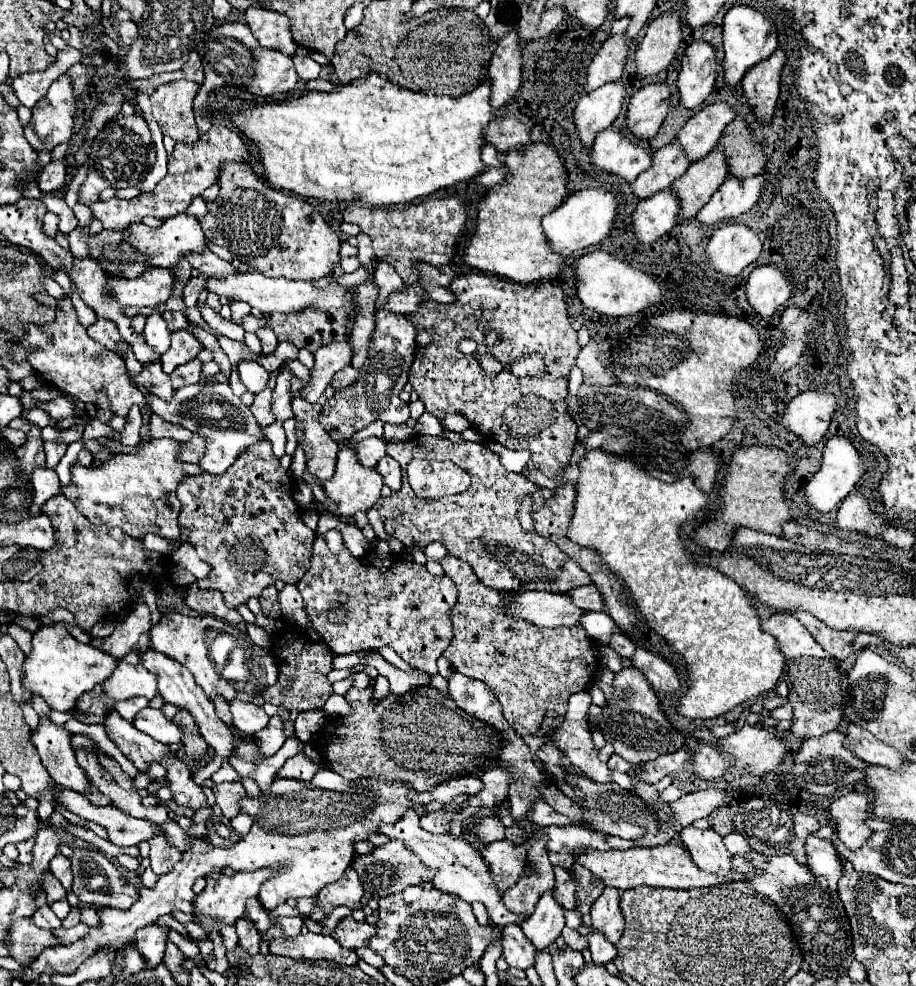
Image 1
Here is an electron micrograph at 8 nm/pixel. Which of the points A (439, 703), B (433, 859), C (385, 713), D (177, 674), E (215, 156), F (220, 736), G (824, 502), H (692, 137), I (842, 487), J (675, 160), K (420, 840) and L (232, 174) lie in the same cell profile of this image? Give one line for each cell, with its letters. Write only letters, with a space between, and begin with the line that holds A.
A C
B K
D F
E
G I
H
J
L

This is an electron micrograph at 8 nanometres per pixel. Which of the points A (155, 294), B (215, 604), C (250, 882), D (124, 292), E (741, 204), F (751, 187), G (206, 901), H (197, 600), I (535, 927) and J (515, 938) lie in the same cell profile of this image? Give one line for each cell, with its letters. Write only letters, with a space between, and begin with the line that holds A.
A D
B H
C G
E F
I
J

